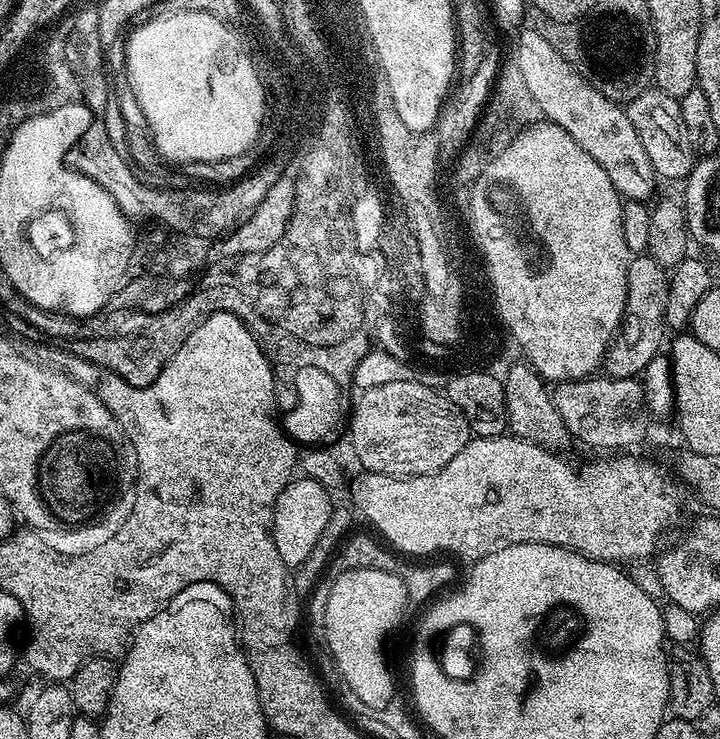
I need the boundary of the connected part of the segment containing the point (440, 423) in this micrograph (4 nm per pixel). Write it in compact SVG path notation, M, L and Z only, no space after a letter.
M416 381L388 382L373 386L359 393L350 411L350 434L352 430L352 452L364 472L377 472L383 476L429 476L442 470L466 446L470 439L470 429L466 418L456 411L435 387L422 385Z

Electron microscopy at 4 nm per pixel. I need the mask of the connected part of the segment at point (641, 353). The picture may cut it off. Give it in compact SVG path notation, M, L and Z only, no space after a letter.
M636 254L628 261L626 274L626 310L616 339L608 346L602 365L603 375L631 380L639 377L655 356L661 355L660 343L664 340L666 325L666 294L668 293L669 273L661 264L647 254Z

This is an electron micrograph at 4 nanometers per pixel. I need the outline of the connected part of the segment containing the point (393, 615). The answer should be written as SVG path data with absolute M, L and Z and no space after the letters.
M358 569L339 573L324 597L324 627L322 635L328 643L328 652L344 679L344 684L356 695L360 704L368 708L384 708L392 700L396 692L396 684L392 681L392 672L388 669L388 660L384 657L384 639L400 624L408 607L407 588L402 578L386 570Z

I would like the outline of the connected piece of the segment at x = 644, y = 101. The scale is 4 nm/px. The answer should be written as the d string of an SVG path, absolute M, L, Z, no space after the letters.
M653 86L638 94L638 98L627 101L626 111L630 122L634 122L634 130L638 130L638 138L642 138L642 146L646 146L646 158L650 158L657 177L661 181L677 182L688 177L694 163L694 149L682 122L679 99Z

